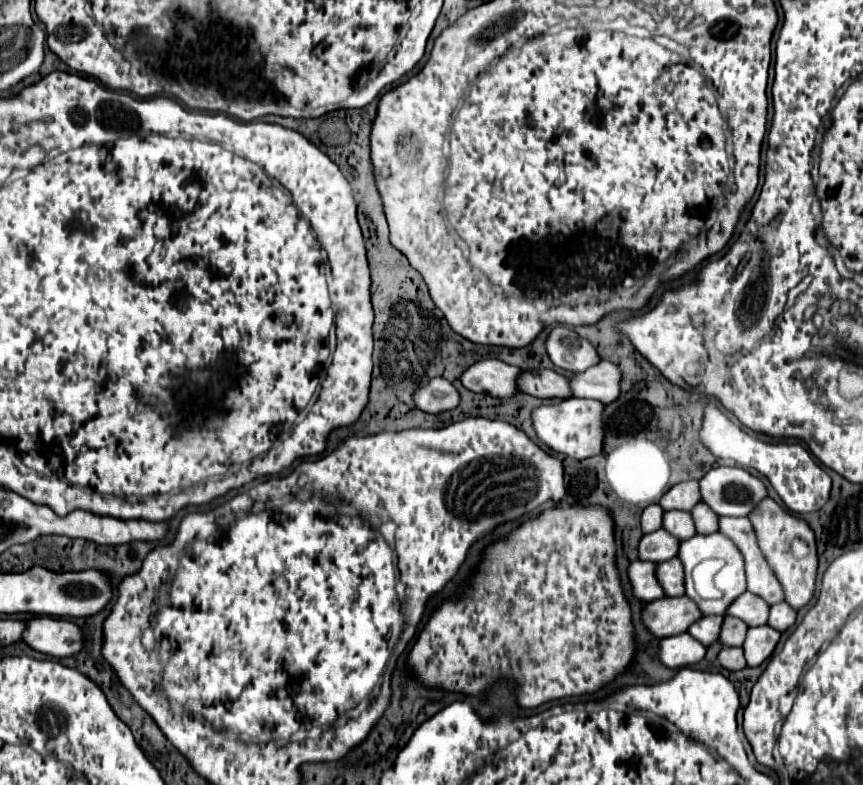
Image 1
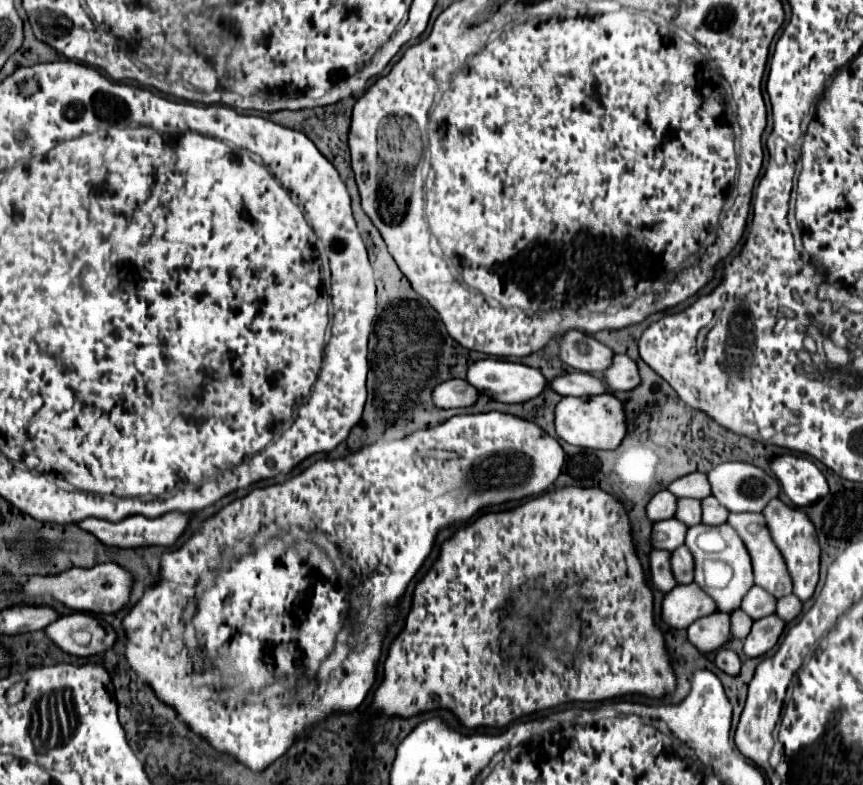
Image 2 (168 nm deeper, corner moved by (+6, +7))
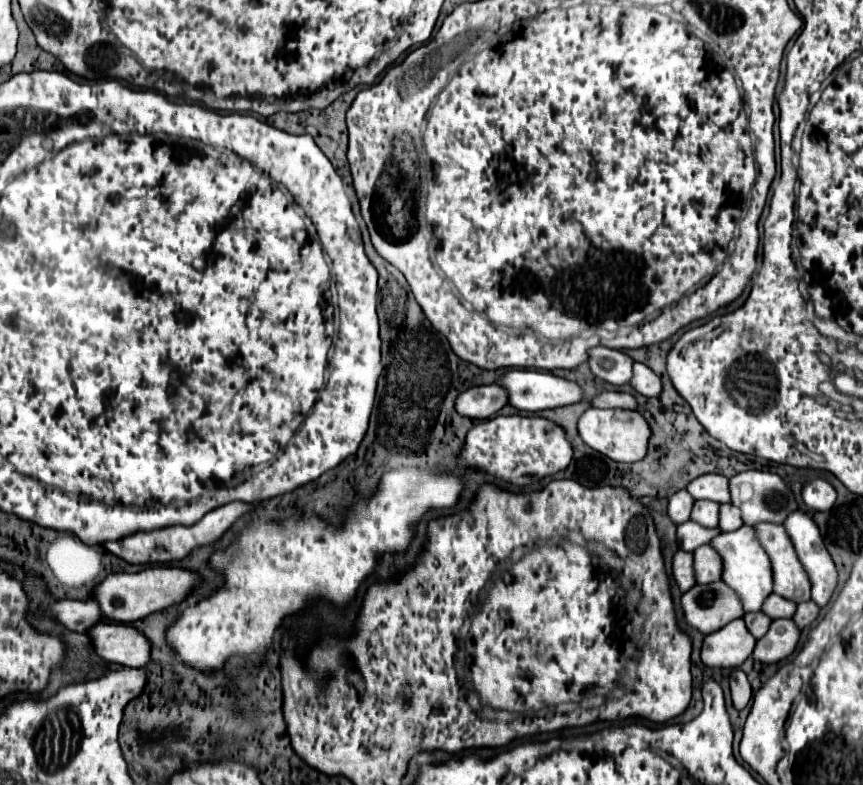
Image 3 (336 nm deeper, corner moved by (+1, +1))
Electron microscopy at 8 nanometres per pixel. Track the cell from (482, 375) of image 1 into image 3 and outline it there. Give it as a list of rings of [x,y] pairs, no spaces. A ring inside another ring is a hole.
[[[512,370],[498,382],[510,394],[510,404],[524,412],[540,412],[546,408],[558,408],[576,404],[584,392],[576,382],[558,378],[552,372],[536,370]]]

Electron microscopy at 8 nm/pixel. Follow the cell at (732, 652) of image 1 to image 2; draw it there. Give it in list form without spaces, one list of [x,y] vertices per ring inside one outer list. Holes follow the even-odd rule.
[[[721,648],[721,650],[717,650],[715,664],[717,664],[717,668],[721,668],[723,672],[727,672],[727,674],[731,674],[731,676],[739,674],[739,668],[741,668],[741,660],[739,660],[737,652],[731,650],[731,648]]]

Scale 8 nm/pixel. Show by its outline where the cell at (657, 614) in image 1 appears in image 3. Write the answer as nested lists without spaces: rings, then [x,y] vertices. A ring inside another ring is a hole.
[[[724,582],[696,584],[682,596],[686,622],[702,634],[712,634],[744,616],[740,596]]]

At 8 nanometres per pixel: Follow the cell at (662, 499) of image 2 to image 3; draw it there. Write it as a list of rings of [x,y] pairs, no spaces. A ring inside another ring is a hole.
[[[680,490],[676,492],[670,502],[668,502],[668,514],[676,524],[682,524],[686,520],[690,520],[690,512],[694,506],[694,498],[688,494],[688,490]]]

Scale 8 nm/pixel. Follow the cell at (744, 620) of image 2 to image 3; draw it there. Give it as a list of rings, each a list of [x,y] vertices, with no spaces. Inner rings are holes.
[[[760,610],[760,612],[748,612],[748,614],[744,616],[744,622],[746,622],[746,626],[748,626],[748,630],[750,630],[750,634],[752,634],[754,638],[762,638],[762,636],[768,632],[768,628],[770,628],[772,618],[766,616],[766,614]]]

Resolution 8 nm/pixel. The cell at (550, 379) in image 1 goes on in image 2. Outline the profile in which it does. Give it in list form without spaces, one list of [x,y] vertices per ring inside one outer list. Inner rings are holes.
[[[569,372],[557,376],[553,382],[549,382],[549,386],[561,396],[593,396],[605,392],[597,376],[583,374],[583,372]]]

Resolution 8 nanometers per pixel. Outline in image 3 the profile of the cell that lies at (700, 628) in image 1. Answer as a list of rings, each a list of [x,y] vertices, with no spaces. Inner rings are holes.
[[[734,620],[704,638],[702,662],[710,668],[738,668],[752,656],[756,638],[748,632],[744,620]]]

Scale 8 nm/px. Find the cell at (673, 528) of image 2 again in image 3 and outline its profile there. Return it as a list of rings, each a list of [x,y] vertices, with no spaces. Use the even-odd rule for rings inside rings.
[[[692,520],[678,526],[678,540],[686,552],[694,552],[698,546],[710,544],[712,538],[716,538],[718,534],[720,534],[718,528],[704,528]]]

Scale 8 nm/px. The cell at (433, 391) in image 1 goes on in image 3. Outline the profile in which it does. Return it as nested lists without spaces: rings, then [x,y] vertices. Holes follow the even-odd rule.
[[[474,386],[460,394],[456,400],[456,410],[462,416],[474,418],[474,420],[486,420],[492,418],[496,412],[500,412],[508,404],[508,392],[498,386]]]

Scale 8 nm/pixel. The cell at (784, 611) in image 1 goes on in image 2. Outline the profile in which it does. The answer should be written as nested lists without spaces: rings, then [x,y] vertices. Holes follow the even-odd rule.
[[[789,594],[789,596],[783,596],[783,598],[777,600],[777,610],[775,610],[775,614],[777,614],[781,620],[791,622],[791,620],[801,612],[801,606],[803,606],[801,600],[799,600],[797,596]]]

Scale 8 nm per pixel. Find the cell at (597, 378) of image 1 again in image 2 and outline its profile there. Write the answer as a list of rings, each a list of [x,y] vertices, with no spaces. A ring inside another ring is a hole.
[[[613,356],[613,364],[603,370],[601,382],[607,392],[631,390],[639,384],[639,374],[635,362],[629,356]]]

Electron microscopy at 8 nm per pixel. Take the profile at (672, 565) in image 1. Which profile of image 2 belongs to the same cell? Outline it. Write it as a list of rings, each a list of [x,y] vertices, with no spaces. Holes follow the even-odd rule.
[[[679,546],[671,554],[671,570],[677,580],[677,584],[691,584],[693,582],[693,564],[691,564],[691,552],[687,552],[685,546]]]

